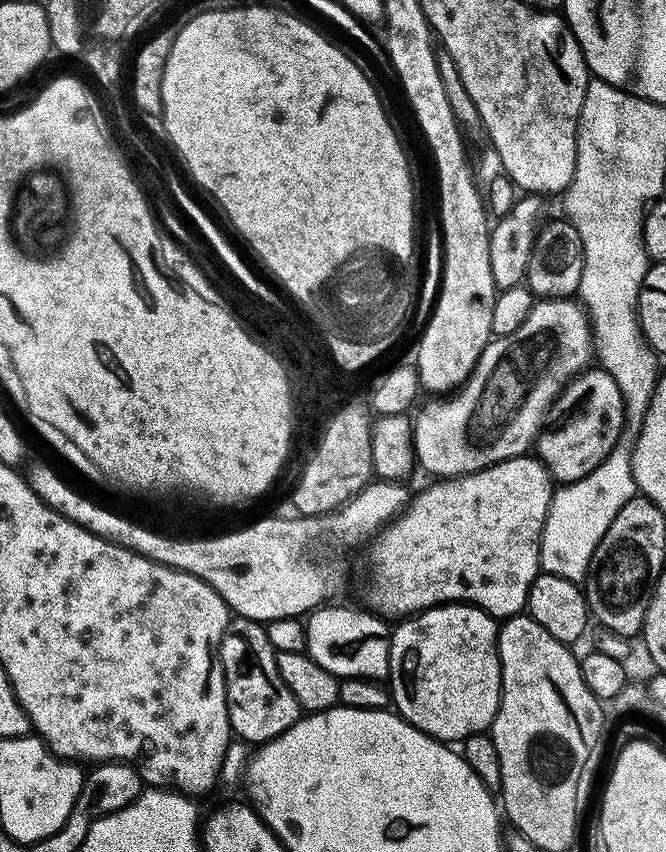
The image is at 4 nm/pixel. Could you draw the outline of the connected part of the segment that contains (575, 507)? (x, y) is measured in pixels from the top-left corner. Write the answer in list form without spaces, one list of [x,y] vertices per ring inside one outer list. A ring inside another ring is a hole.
[[[614,454],[606,458],[586,478],[555,489],[540,539],[540,567],[547,575],[577,582],[587,581],[594,554],[606,538],[606,530],[614,526],[614,518],[622,514],[622,506],[636,499],[638,489],[631,455]]]

